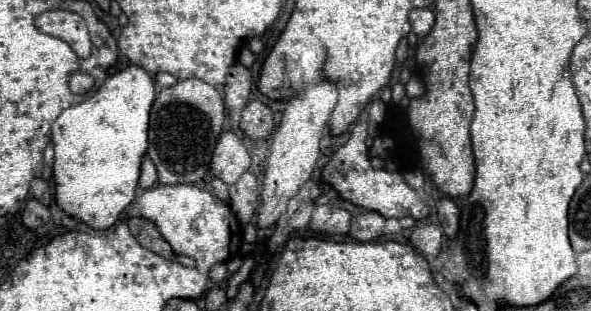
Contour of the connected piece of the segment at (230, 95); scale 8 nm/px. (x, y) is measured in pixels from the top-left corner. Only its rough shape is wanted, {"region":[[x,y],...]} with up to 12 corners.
{"region":[[234,63],[224,83],[234,133],[248,103],[252,76],[248,67]]}

